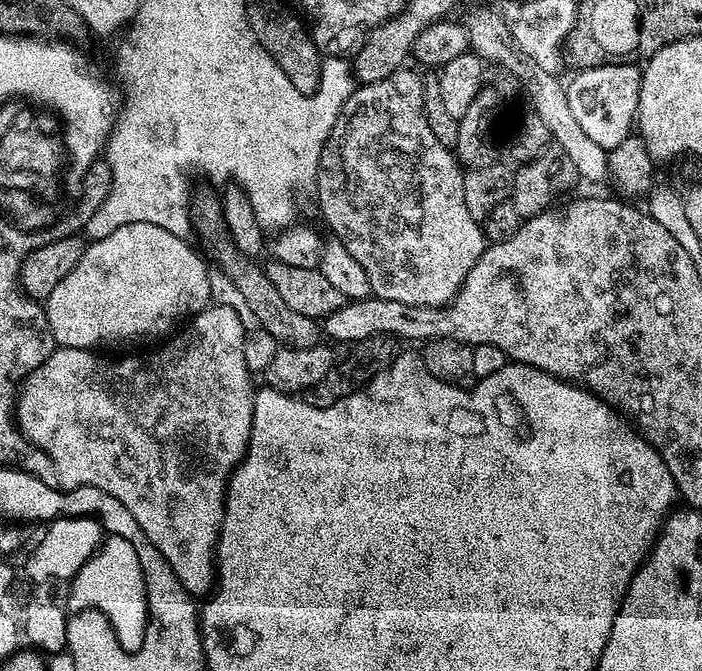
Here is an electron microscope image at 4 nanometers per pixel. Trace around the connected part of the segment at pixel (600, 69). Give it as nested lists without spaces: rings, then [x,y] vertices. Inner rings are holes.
[[[621,62],[618,64],[600,64],[596,68],[581,68],[575,73],[574,76],[576,77],[572,81],[567,81],[568,105],[574,114],[574,119],[578,122],[578,126],[582,126],[586,138],[598,142],[598,146],[610,150],[614,146],[618,146],[618,142],[622,142],[633,131],[641,74],[641,69],[635,68],[634,65],[635,63],[632,62]]]

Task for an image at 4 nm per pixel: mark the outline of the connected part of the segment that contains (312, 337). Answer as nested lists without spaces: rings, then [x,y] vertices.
[[[197,191],[190,201],[192,222],[198,236],[200,232],[201,238],[208,240],[208,248],[212,251],[213,258],[216,259],[215,263],[242,292],[246,306],[257,316],[259,327],[272,334],[281,345],[289,348],[309,348],[321,343],[321,325],[317,321],[311,320],[306,314],[298,314],[298,310],[292,310],[290,306],[286,306],[286,302],[282,300],[278,290],[274,290],[274,282],[270,282],[267,271],[259,263],[248,259],[236,249],[232,237],[226,234],[221,203],[219,195]]]

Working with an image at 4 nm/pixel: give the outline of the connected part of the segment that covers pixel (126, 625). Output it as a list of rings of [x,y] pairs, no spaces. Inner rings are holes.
[[[108,536],[71,578],[66,598],[67,609],[74,614],[98,611],[111,622],[115,636],[125,652],[137,652],[142,648],[148,629],[148,599],[145,575],[134,546],[121,536]]]

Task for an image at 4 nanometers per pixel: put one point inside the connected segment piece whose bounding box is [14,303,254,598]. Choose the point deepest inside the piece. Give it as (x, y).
(163, 433)

